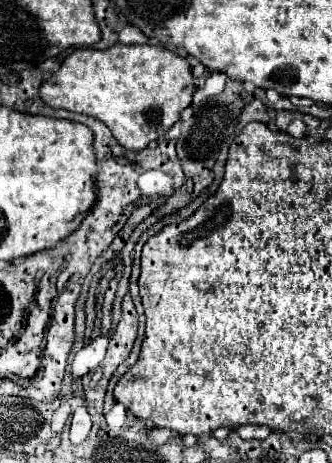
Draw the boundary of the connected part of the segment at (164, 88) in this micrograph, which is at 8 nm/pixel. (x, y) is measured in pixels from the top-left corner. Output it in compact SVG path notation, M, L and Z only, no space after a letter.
M113 45L109 49L75 49L43 85L41 97L55 109L67 109L83 115L91 115L103 121L113 137L125 149L145 149L151 141L163 137L181 117L181 111L191 103L195 93L195 81L191 65L185 57L175 55L159 45Z

